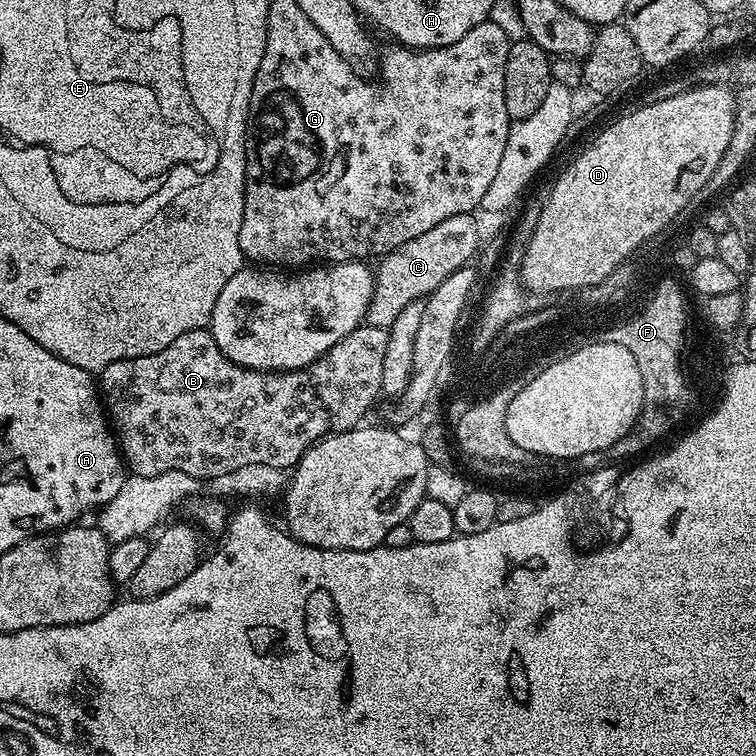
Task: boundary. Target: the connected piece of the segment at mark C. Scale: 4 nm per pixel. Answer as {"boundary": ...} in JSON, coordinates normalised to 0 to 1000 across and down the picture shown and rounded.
{"boundary":[[[612,280],[601,283],[601,288],[590,288],[590,294],[579,294],[563,310],[553,310],[553,315],[542,315],[532,327],[512,335],[501,345],[503,356],[495,360],[497,377],[492,385],[492,398],[487,406],[485,427],[497,434],[517,435],[519,427],[542,405],[542,399],[561,397],[595,362],[601,362],[614,351],[623,351],[635,331],[632,294],[628,284]]]}

